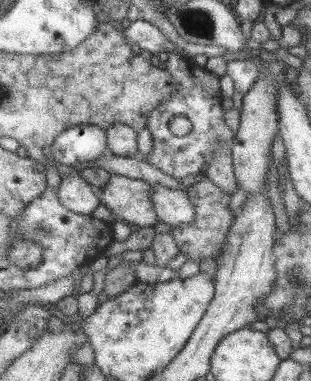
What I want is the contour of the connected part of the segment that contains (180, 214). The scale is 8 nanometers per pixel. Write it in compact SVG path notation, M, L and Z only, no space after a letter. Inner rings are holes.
M154 183L150 198L158 220L169 224L172 228L188 224L196 217L195 206L187 192L182 189L170 189L160 183Z

